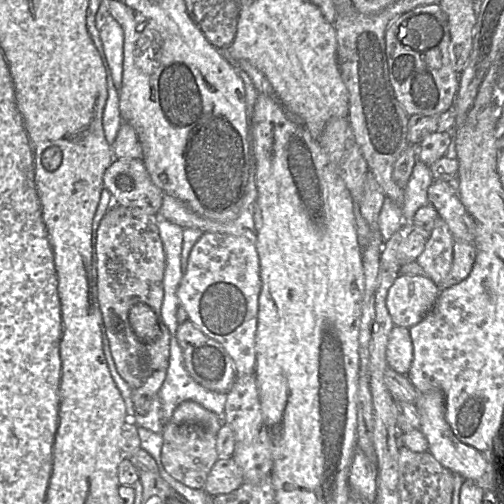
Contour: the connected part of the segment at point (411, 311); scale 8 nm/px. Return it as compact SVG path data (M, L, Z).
M399 273L386 298L394 326L410 328L420 323L434 306L440 291L426 275Z

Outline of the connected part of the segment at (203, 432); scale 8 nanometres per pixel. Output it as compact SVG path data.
M169 422L164 425L162 436L161 460L167 473L190 488L203 490L210 470L219 459L216 435L200 426Z

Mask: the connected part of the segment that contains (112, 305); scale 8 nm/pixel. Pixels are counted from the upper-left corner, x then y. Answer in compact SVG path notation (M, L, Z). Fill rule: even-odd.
M114 205L101 219L97 234L97 299L105 324L111 354L119 375L124 379L131 389L131 399L134 408L139 415L149 411L153 398L156 398L161 388L169 365L170 355L170 332L166 327L162 315L161 306L163 302L163 276L165 270L165 253L163 243L158 231L158 213L148 214L137 207ZM137 304L148 305L156 314L160 327L160 336L153 343L144 343L135 334L129 322L129 312Z

